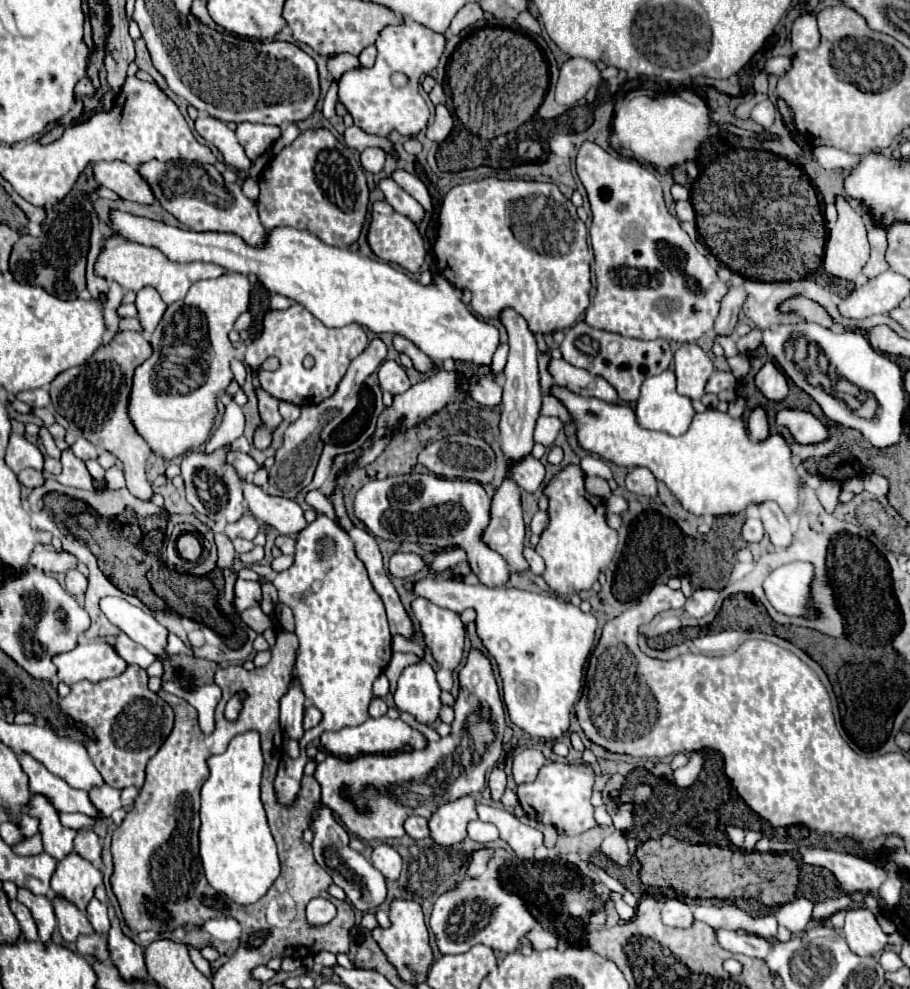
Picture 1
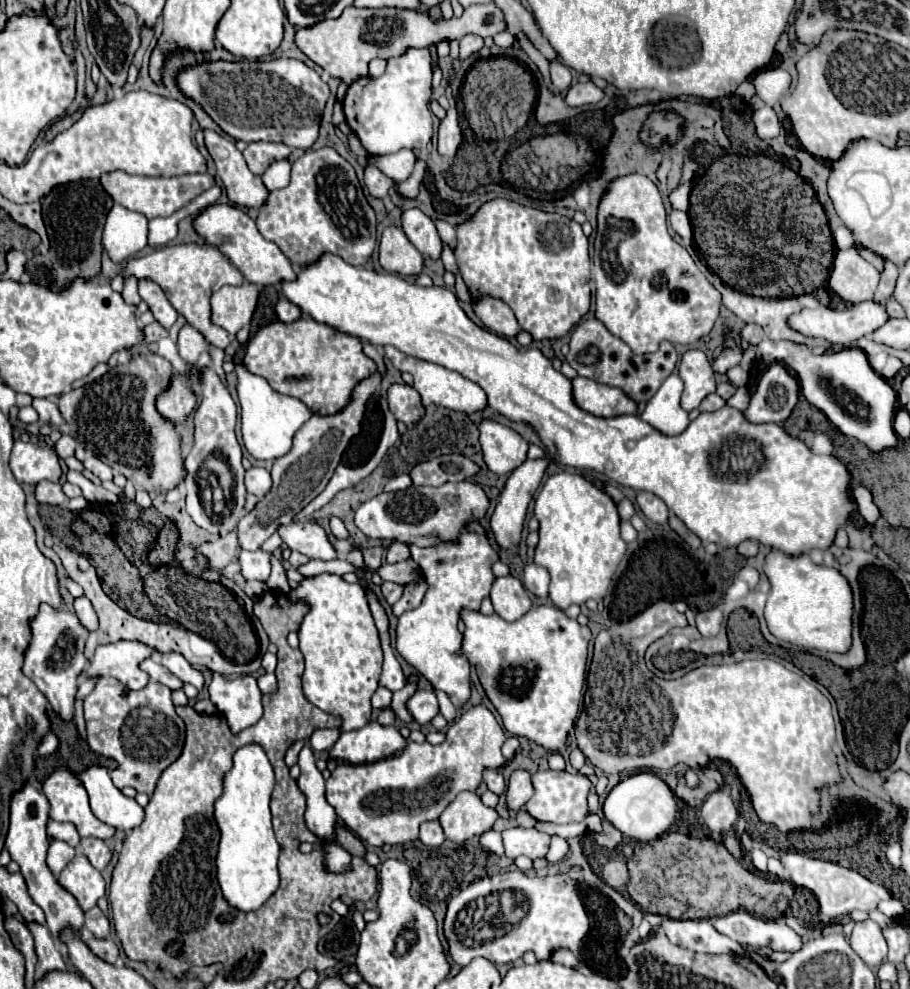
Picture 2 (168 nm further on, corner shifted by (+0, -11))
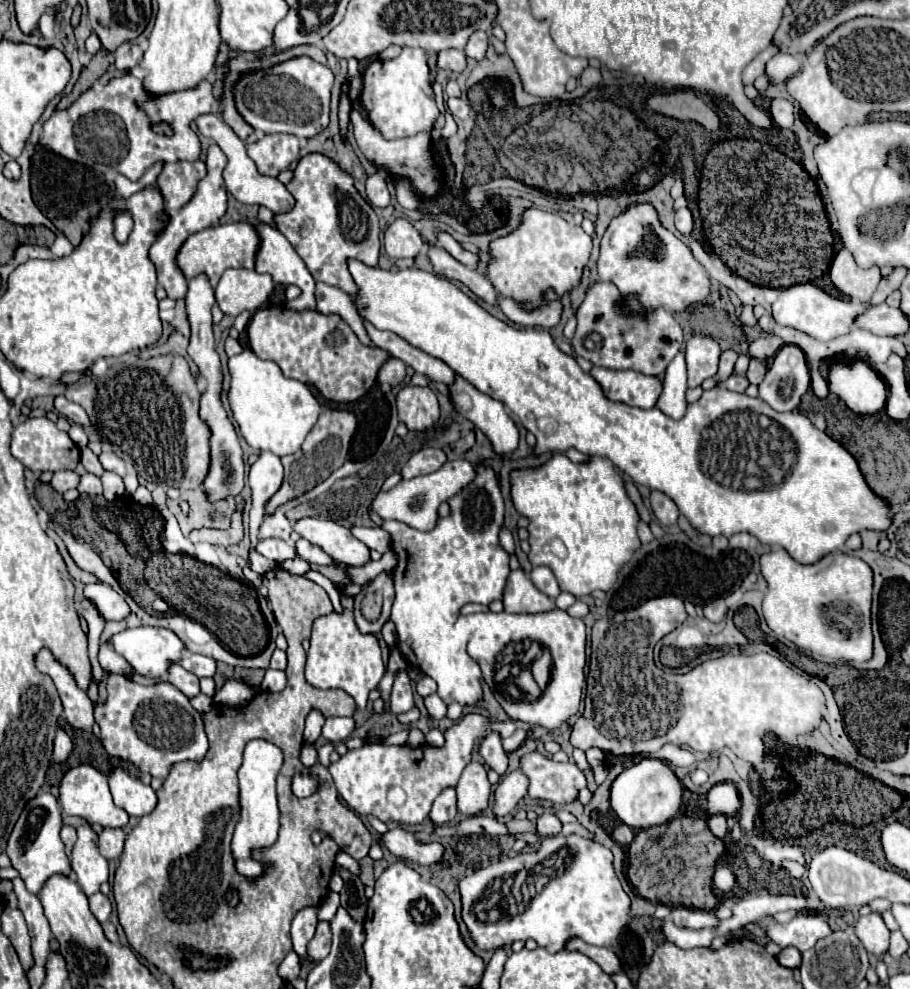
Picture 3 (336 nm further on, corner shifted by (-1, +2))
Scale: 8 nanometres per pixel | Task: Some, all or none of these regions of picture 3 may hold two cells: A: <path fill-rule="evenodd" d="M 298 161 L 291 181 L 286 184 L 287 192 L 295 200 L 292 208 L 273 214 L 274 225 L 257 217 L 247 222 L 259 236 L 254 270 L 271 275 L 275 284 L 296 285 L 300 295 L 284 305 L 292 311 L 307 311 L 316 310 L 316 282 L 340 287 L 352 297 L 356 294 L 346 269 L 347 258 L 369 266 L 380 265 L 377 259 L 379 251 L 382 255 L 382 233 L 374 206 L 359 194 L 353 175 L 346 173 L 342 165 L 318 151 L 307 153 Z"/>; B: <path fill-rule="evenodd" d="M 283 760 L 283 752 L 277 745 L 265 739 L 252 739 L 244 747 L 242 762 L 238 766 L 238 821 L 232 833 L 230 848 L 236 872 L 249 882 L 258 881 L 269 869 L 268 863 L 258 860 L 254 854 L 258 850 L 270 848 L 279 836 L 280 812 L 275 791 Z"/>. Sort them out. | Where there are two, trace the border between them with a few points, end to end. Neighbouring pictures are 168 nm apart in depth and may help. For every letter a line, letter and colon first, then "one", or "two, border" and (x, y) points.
A: two, border (275, 225), (303, 261), (315, 282)
B: one

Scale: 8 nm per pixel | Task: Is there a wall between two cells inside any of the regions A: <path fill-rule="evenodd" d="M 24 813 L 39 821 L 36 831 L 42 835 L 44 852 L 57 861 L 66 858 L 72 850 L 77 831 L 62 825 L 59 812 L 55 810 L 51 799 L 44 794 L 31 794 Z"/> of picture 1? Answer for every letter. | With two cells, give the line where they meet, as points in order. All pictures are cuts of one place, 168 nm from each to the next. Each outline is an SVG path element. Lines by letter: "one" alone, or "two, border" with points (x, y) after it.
A: one

